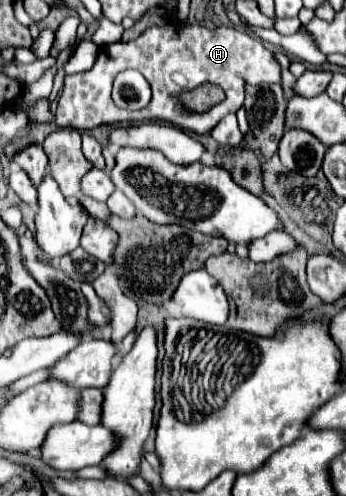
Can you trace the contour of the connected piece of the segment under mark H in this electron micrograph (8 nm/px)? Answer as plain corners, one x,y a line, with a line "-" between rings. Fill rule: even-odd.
171,21
167,27
149,27
141,37
133,41
117,41
101,47
93,69
65,77
63,93
57,101
55,123
57,127
89,131
101,123
165,121
171,125
179,125
185,131
207,135
227,113
235,113
241,107
245,83
259,85
279,81
281,67
275,61
273,51
269,51
265,45
261,45
247,33
229,27
219,27
211,31
201,25
179,25
-
123,69
139,71
151,85
153,97
149,105
141,111
123,111
117,109
111,101
111,83
115,75
-
203,83
219,85
225,91
225,101
215,105
211,111
191,113
173,99
173,93
191,91

